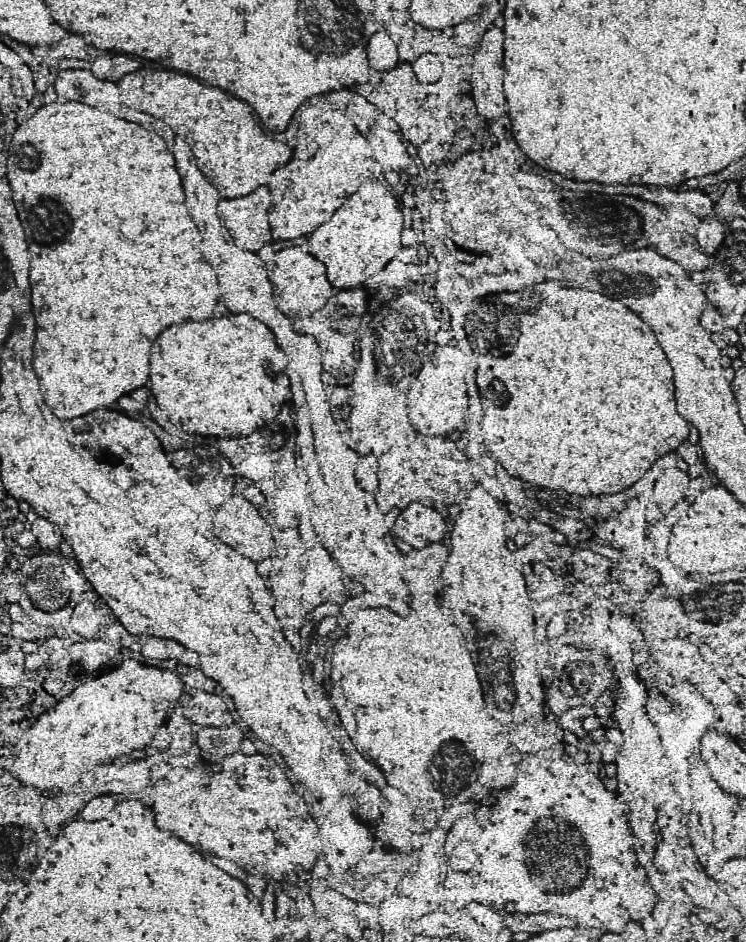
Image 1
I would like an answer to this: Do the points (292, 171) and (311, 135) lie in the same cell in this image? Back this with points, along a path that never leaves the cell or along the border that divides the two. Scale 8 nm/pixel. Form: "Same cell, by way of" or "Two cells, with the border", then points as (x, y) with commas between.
Same cell, by way of (296, 176), (308, 171), (322, 151), (319, 132)

